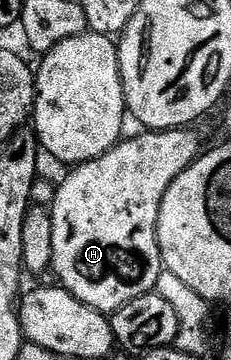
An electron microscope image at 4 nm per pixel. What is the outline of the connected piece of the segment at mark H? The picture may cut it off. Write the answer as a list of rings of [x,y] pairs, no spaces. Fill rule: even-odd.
[[[194,128],[138,133],[142,134],[119,141],[107,154],[75,165],[62,186],[60,182],[55,189],[49,211],[52,220],[52,274],[62,281],[59,282],[61,289],[103,316],[113,314],[124,304],[151,293],[157,287],[164,269],[158,247],[160,204],[170,185],[197,160],[203,149]]]

